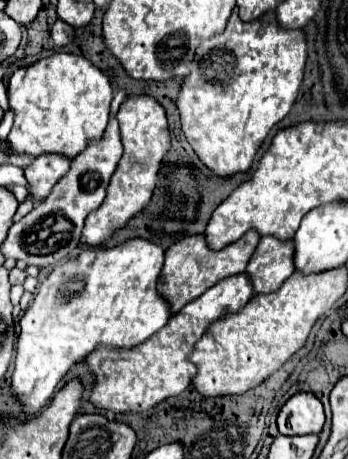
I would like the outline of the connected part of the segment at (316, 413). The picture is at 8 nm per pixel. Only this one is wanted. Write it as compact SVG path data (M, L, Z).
M299 392L287 400L277 416L279 432L285 436L319 434L325 424L325 412L319 398L309 392Z

